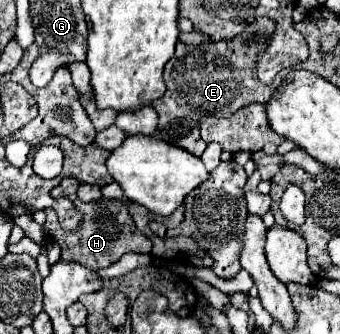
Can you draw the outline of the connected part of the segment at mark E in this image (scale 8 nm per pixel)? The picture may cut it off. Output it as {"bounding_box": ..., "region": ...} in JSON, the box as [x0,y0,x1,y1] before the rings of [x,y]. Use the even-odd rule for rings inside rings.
{"bounding_box":[151,39,277,131],"region":[[[239,39],[209,45],[179,43],[175,55],[165,65],[167,91],[151,103],[159,115],[157,129],[161,131],[171,119],[177,117],[187,117],[191,121],[199,121],[207,115],[231,117],[237,109],[249,103],[267,103],[277,85],[261,85],[261,81],[257,81],[257,55],[257,45],[249,45]]]}

